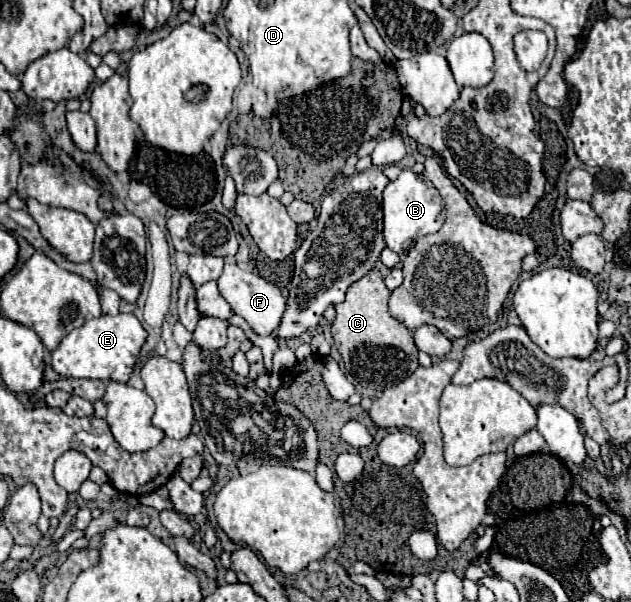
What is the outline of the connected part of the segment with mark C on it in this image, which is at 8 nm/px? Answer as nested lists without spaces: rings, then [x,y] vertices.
[[[373,268],[349,286],[345,302],[335,306],[335,320],[331,324],[335,348],[339,350],[347,372],[357,378],[361,386],[373,392],[383,392],[387,386],[399,384],[419,366],[413,332],[387,312],[389,294],[391,292],[385,288],[381,272]]]

